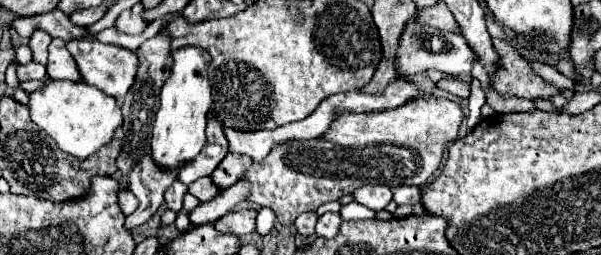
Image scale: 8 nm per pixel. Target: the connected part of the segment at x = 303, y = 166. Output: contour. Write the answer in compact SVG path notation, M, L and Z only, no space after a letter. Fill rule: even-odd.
M445 96L415 98L399 108L383 112L363 112L363 114L343 112L343 116L339 116L339 120L331 124L331 132L327 132L327 136L309 142L291 140L291 144L279 144L279 148L275 148L275 152L271 152L267 160L253 162L251 168L243 174L243 178L247 178L253 184L249 200L259 206L271 208L283 226L291 226L299 214L317 210L325 202L339 200L343 194L355 192L359 186L367 184L385 184L389 188L401 184L423 186L439 168L443 152L457 140L457 130L463 120L465 114L461 104Z

